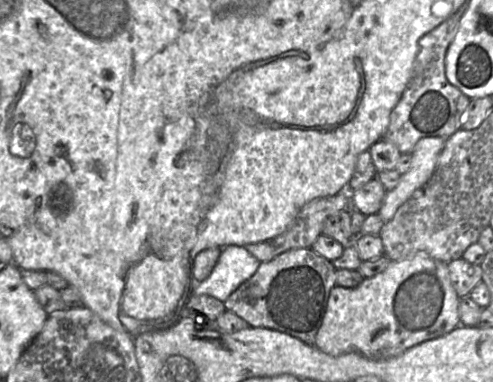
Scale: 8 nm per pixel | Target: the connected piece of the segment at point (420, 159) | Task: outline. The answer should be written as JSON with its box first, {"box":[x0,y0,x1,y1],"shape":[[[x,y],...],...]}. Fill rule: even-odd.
{"box":[378,137,447,223],"shape":[[[424,137],[416,143],[411,153],[409,170],[400,175],[399,182],[393,190],[386,192],[378,211],[378,215],[385,223],[389,222],[398,208],[431,178],[438,156],[447,139],[443,137]]]}

